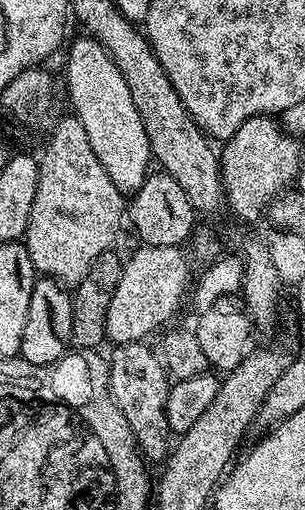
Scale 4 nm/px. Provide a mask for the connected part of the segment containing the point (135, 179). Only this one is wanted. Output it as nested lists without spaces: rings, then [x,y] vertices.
[[[86,34],[68,43],[67,48],[67,96],[71,99],[74,115],[79,117],[81,126],[85,126],[85,135],[89,137],[89,146],[93,146],[93,154],[97,154],[97,162],[105,166],[105,174],[113,178],[113,186],[117,186],[124,194],[134,194],[143,183],[147,181],[149,167],[153,157],[149,138],[145,134],[145,126],[141,126],[141,114],[137,114],[137,106],[133,106],[133,97],[129,95],[129,86],[121,70],[113,62],[109,55],[95,39]]]

